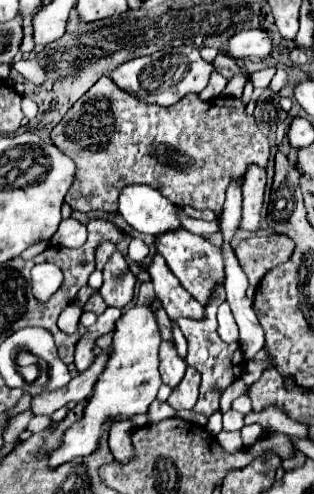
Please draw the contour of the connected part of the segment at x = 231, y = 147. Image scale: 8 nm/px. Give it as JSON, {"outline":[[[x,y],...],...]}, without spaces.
{"outline":[[[102,77],[70,107],[64,119],[52,129],[52,143],[76,163],[76,181],[68,191],[66,203],[82,213],[118,213],[118,195],[124,187],[150,185],[164,193],[174,205],[190,205],[200,211],[212,209],[220,219],[228,185],[232,181],[242,185],[250,165],[266,167],[270,159],[270,143],[260,133],[254,117],[246,113],[246,103],[240,97],[200,101],[198,95],[188,95],[172,107],[160,107],[138,101],[134,95],[122,91],[110,77]]]}

